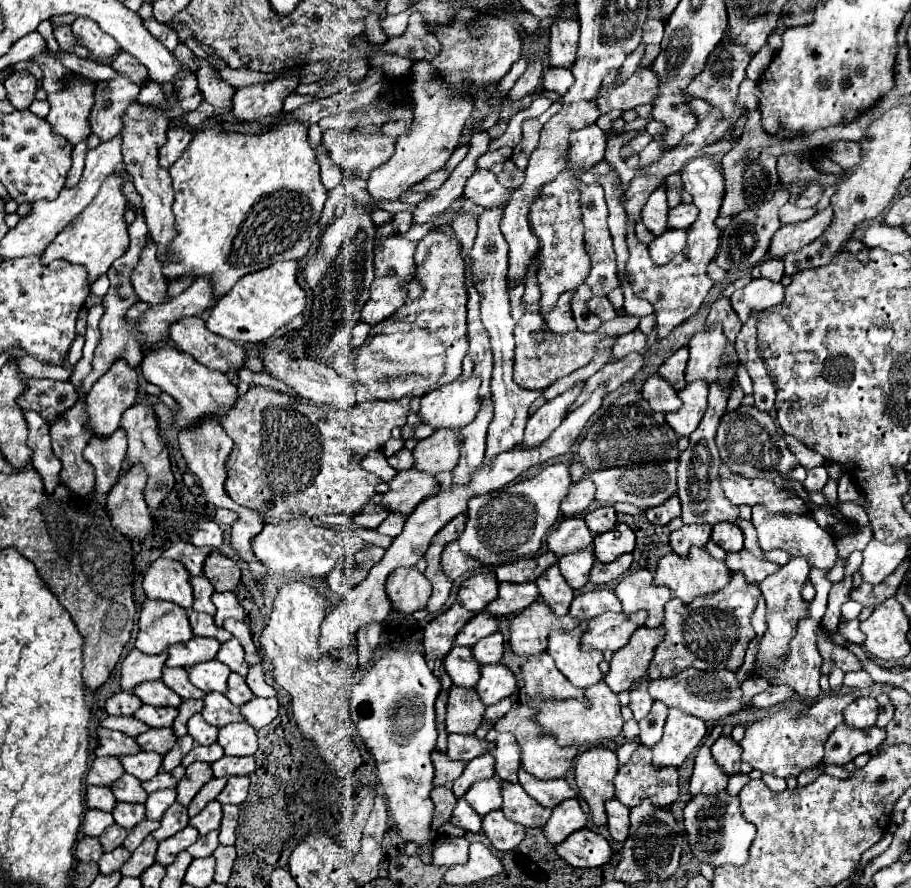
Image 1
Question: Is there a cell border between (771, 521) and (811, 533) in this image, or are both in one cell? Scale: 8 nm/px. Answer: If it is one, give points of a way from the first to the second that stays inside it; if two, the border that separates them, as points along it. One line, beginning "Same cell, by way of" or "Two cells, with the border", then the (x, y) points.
Same cell, by way of (791, 527)

